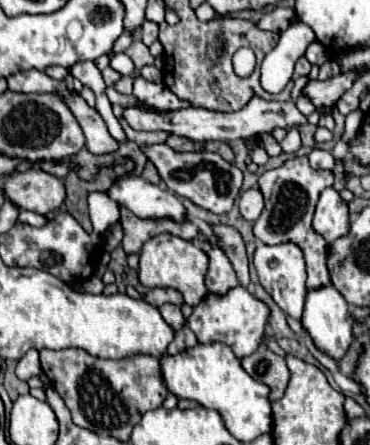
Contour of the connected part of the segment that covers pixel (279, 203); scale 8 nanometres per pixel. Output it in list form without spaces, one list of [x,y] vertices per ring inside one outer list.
[[[290,157],[282,167],[274,169],[276,181],[272,183],[270,193],[266,193],[266,207],[260,219],[254,223],[254,235],[266,245],[278,245],[284,241],[294,241],[304,249],[306,267],[308,267],[308,291],[332,285],[328,273],[328,243],[312,229],[312,215],[318,203],[322,189],[332,187],[332,171],[314,171],[308,163],[308,157]]]

